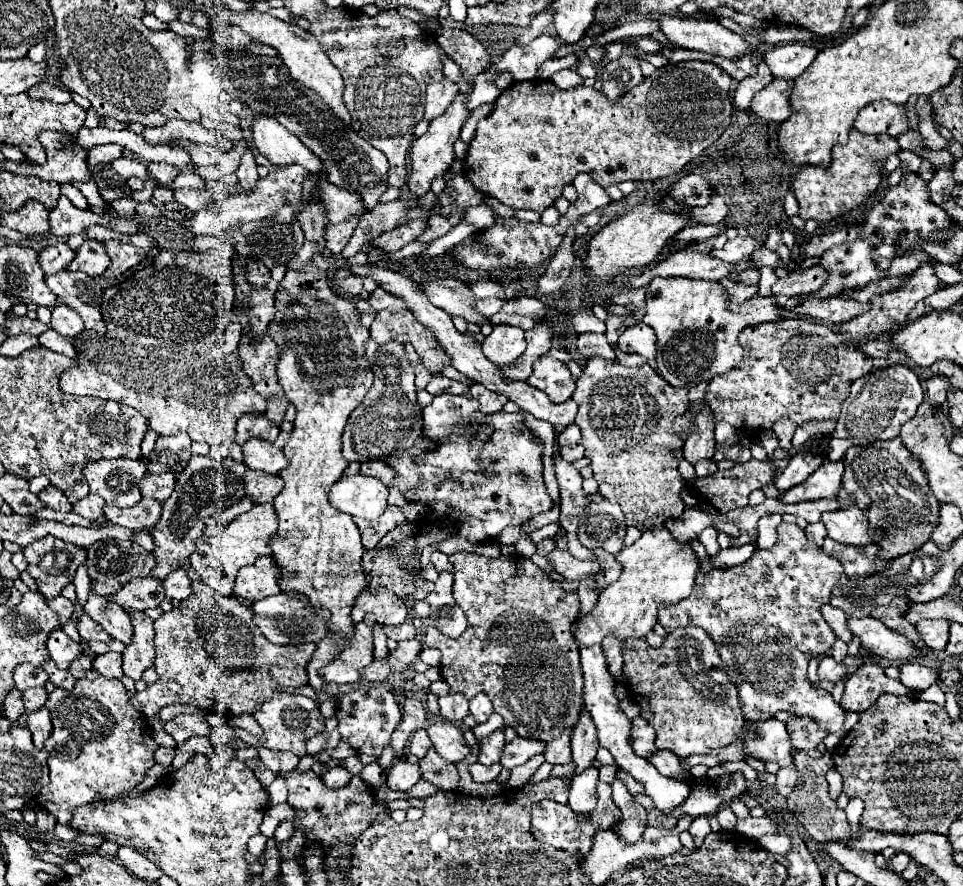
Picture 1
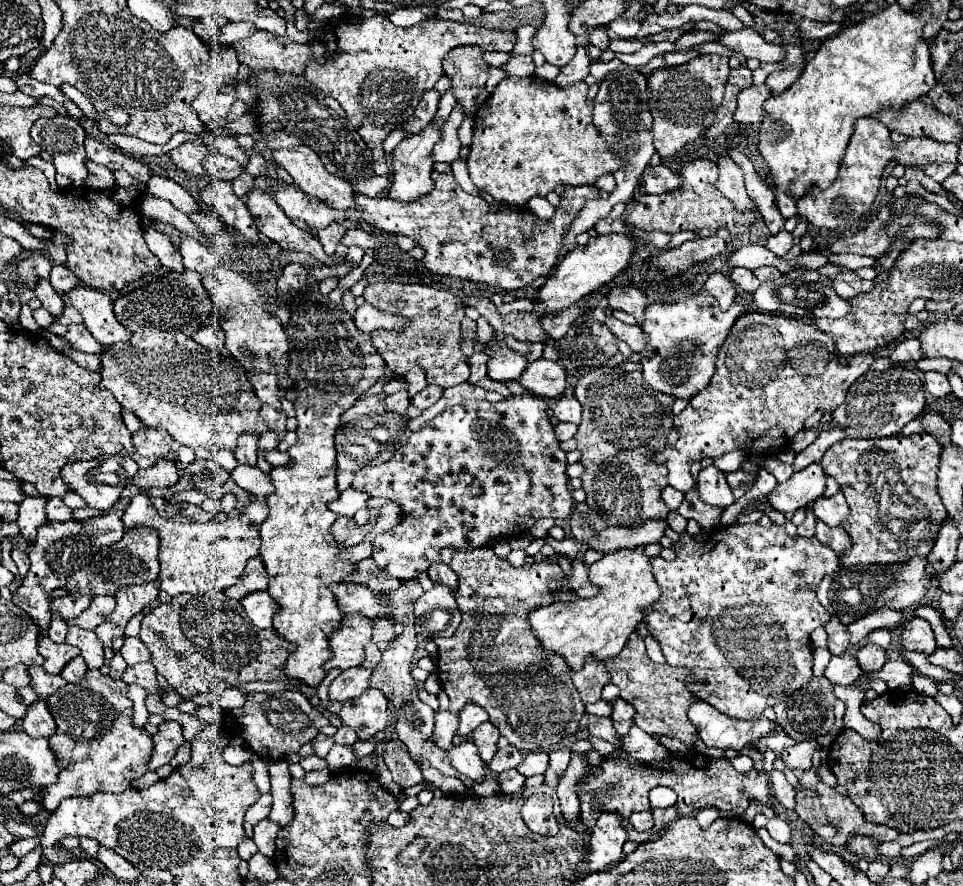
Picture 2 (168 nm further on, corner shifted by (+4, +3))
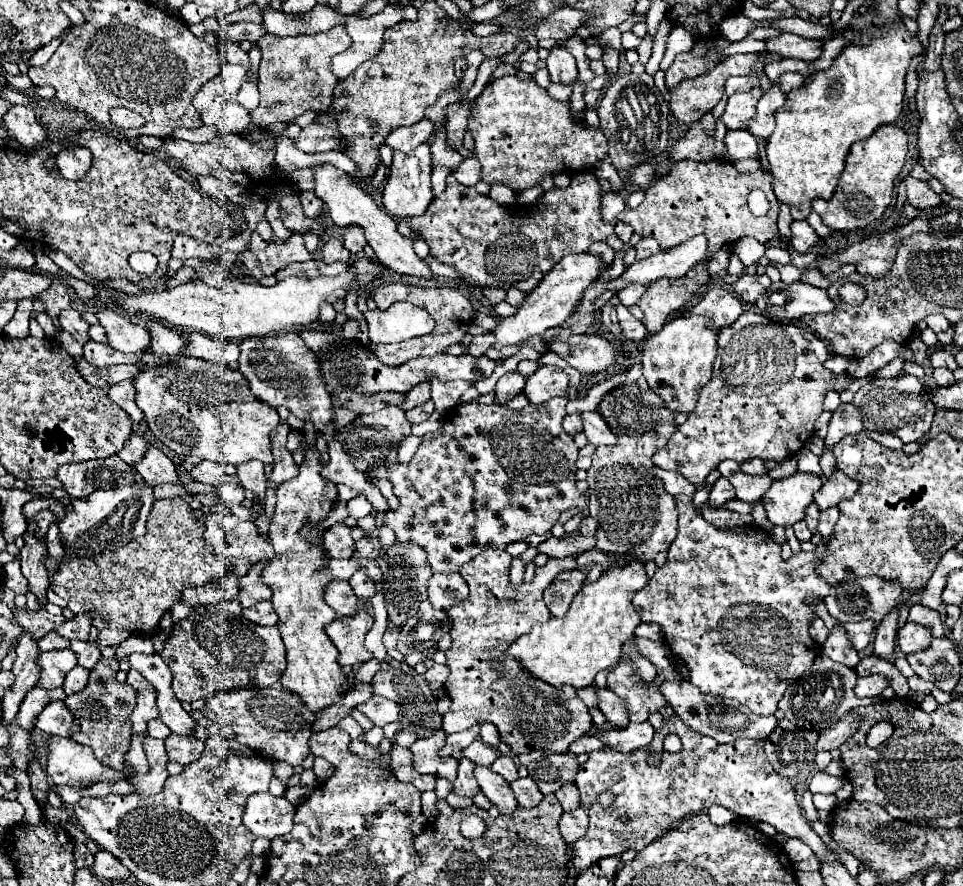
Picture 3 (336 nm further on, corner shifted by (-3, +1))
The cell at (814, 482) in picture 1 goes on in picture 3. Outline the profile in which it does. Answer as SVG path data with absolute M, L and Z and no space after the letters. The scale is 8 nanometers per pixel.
M794 473L774 481L766 491L764 509L774 525L794 525L804 519L806 507L814 501L814 493L824 485L824 479L814 473Z

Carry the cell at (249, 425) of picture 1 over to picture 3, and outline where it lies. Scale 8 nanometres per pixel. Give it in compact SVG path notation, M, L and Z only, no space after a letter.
M248 461L236 467L238 469L238 479L244 489L250 489L260 501L264 501L264 491L266 491L266 481L264 481L264 463L260 461Z

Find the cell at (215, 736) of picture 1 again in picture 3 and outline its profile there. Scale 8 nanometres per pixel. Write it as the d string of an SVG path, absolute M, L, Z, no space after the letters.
M148 687L144 691L138 693L138 705L136 709L132 711L130 715L130 721L132 721L132 731L134 733L142 733L146 731L146 723L150 719L156 719L160 713L158 713L158 705L156 705L156 689L154 687Z

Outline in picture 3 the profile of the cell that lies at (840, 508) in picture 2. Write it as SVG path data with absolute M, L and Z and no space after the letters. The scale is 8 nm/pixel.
M836 469L834 477L826 479L822 489L814 495L814 503L820 507L820 511L838 507L838 503L844 499L850 499L856 493L856 489L858 489L858 483Z

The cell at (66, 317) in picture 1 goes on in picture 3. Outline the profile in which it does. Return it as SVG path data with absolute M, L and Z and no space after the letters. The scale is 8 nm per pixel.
M88 341L84 345L84 359L90 365L96 367L104 367L104 365L116 365L116 363L136 363L140 361L140 355L126 355L126 353L118 353L114 351L110 345L106 343L98 343L98 341Z

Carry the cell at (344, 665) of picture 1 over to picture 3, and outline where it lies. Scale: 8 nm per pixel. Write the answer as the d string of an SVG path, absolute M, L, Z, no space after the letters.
M362 611L354 617L340 617L326 625L326 633L338 647L340 665L356 665L372 659L372 653L364 647L364 637L372 629L372 615Z

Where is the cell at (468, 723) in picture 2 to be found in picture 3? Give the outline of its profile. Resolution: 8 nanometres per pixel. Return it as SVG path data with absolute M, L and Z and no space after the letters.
M472 725L470 729L462 731L462 733L452 733L446 737L446 745L442 747L440 755L452 755L452 757L458 757L460 755L460 749L468 747L474 739L478 739L478 733L480 733L480 725Z

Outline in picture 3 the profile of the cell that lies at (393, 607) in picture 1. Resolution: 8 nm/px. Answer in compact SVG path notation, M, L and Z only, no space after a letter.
M330 581L324 597L326 603L338 613L338 617L354 617L358 611L364 609L364 599L354 595L348 581Z

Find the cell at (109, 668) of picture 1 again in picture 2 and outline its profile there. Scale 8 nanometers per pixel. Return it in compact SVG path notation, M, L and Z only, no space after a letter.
M115 653L113 655L113 659L111 659L111 677L115 677L115 679L119 679L121 675L123 675L123 671L127 669L127 663L125 663L125 659L119 655L119 653Z

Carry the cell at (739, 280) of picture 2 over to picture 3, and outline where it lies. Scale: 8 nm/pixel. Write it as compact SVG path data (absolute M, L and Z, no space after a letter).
M744 273L744 275L732 285L732 291L734 291L744 303L756 303L756 301L766 293L766 289L758 283L758 277L756 277L756 275L748 275L748 273Z

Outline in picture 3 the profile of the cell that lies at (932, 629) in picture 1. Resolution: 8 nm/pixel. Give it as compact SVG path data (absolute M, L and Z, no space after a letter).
M908 621L904 627L898 629L898 649L902 653L906 653L906 655L922 651L922 649L928 649L932 639L934 637L932 637L928 627L912 623L912 621Z

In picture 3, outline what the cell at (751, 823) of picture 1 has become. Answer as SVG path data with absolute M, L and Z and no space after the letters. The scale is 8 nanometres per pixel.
M788 839L788 841L784 843L784 851L788 853L788 857L790 857L792 863L804 861L804 859L808 859L808 857L814 855L812 849L810 849L806 843L802 843L800 839Z

